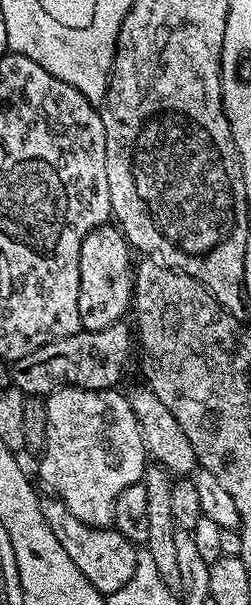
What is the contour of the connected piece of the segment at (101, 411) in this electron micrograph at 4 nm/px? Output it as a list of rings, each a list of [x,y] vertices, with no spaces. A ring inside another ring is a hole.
[[[59,388],[46,398],[48,412],[48,432],[46,446],[40,451],[38,474],[53,497],[60,499],[80,520],[89,526],[106,528],[114,521],[116,496],[132,484],[141,482],[142,473],[148,465],[148,455],[144,448],[142,433],[136,416],[130,407],[130,399],[125,393],[117,394],[117,389],[83,390],[81,388]]]

